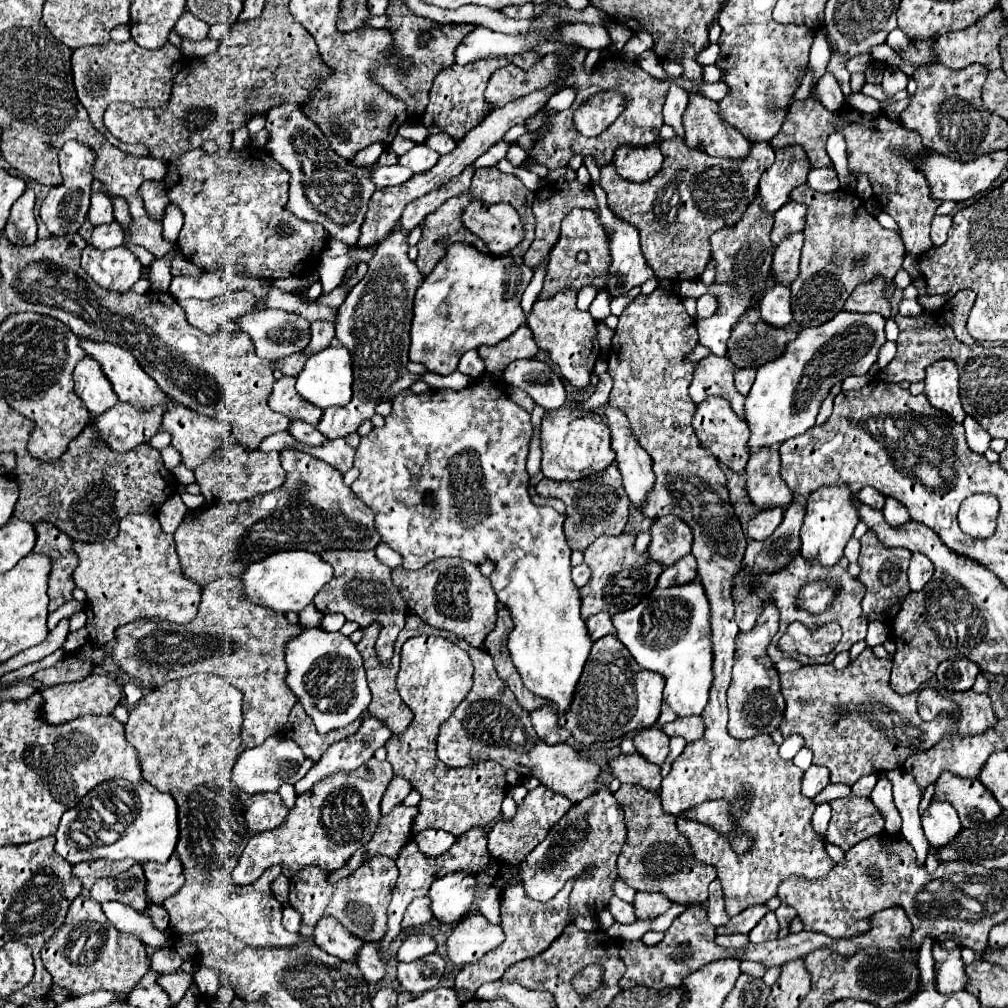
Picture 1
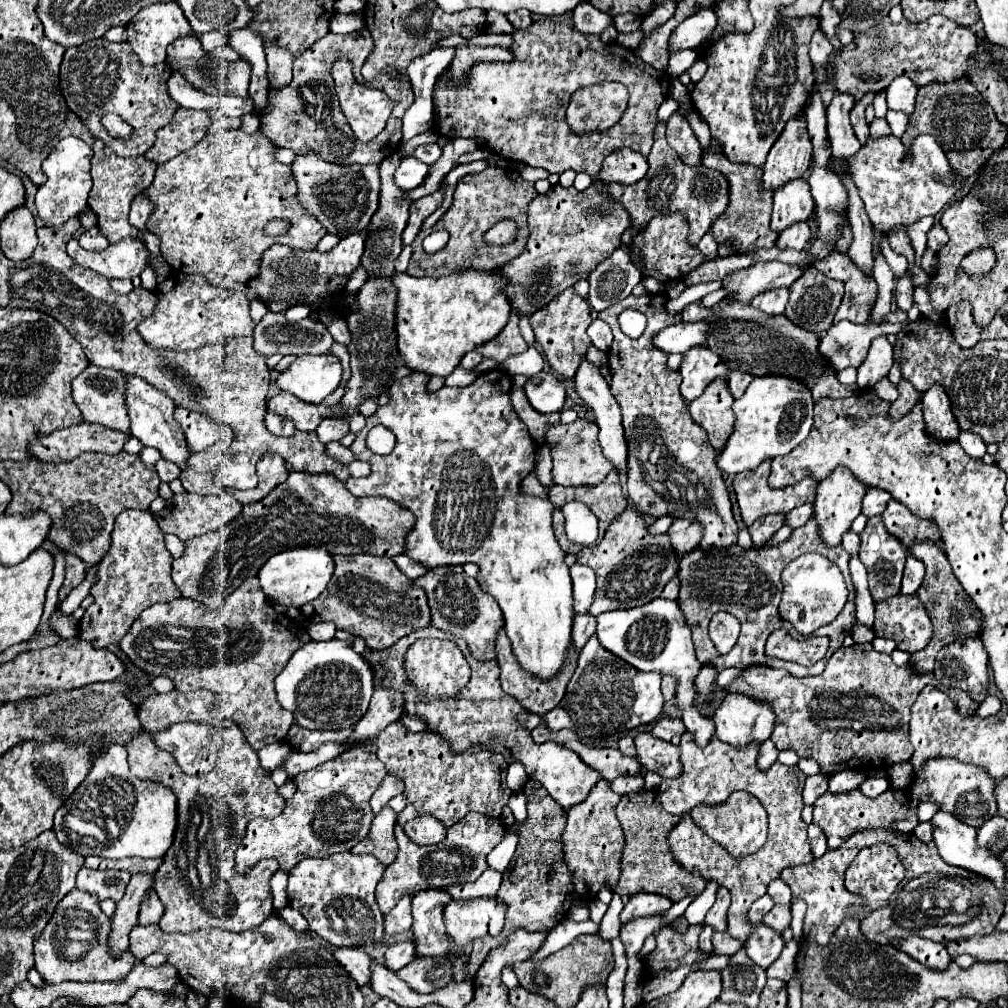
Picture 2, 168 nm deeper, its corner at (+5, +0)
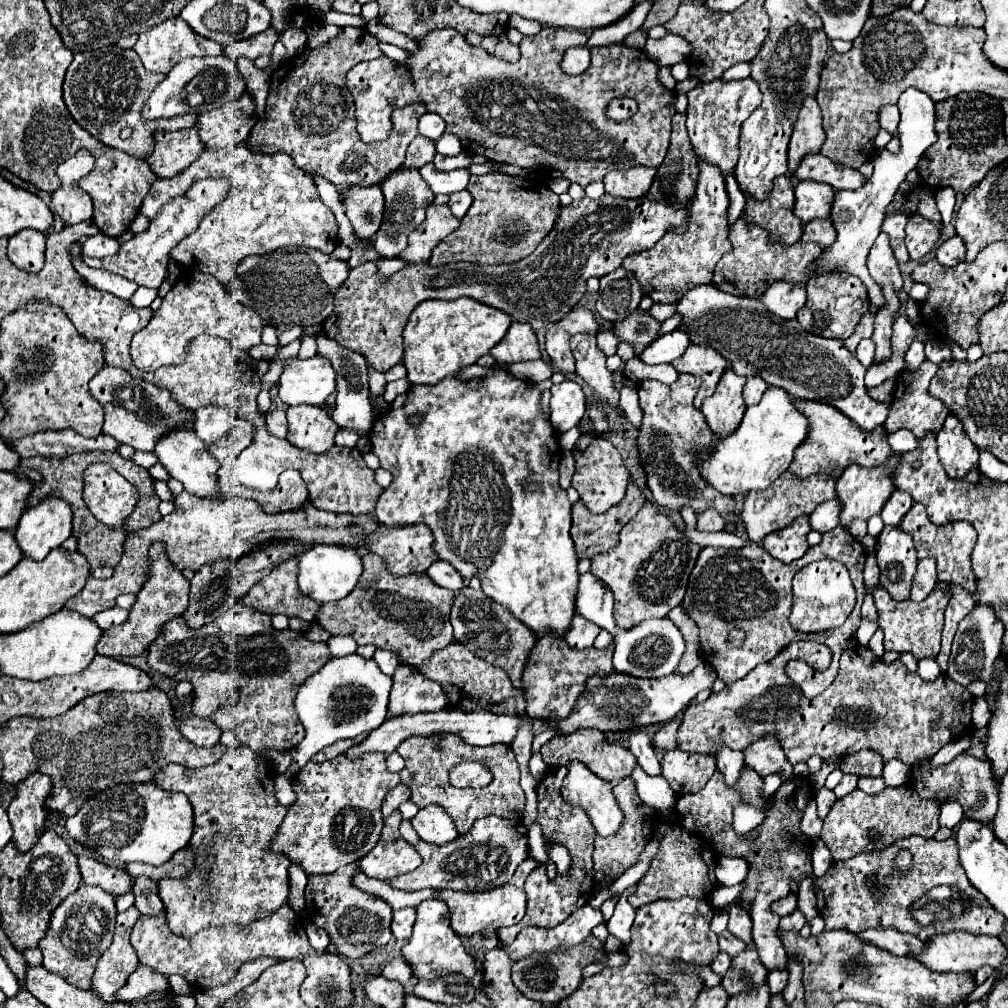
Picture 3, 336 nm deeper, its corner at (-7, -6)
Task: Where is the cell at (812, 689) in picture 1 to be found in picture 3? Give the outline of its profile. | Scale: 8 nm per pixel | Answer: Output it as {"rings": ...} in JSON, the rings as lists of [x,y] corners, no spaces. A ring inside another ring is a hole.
{"rings":[[[797,641],[787,645],[771,661],[755,667],[747,677],[737,681],[737,687],[731,683],[719,693],[711,693],[705,703],[691,705],[681,721],[679,727],[679,749],[691,753],[709,753],[715,749],[717,743],[725,743],[731,749],[743,751],[753,739],[775,733],[781,739],[781,747],[789,763],[807,761],[813,755],[819,755],[823,761],[827,759],[845,759],[857,751],[871,749],[883,755],[883,763],[891,759],[901,759],[905,765],[913,767],[919,761],[929,761],[941,747],[949,743],[955,735],[967,731],[971,727],[971,709],[973,709],[973,695],[955,683],[953,679],[939,675],[935,681],[923,681],[917,673],[907,671],[901,661],[885,663],[877,657],[869,647],[853,647],[843,651],[839,675],[825,689],[825,693],[807,699],[799,687],[789,679],[783,667],[791,659],[801,659],[809,663],[815,671],[825,671],[831,663],[831,649],[827,645],[819,645],[815,641]]]}

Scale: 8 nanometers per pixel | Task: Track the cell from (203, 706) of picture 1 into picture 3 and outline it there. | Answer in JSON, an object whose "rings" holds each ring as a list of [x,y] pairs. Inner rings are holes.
{"rings":[[[239,745],[235,751],[227,751],[223,759],[211,767],[187,769],[177,763],[169,763],[165,769],[155,773],[153,783],[167,791],[181,791],[189,797],[195,813],[195,831],[189,841],[189,849],[195,855],[195,869],[189,871],[183,879],[161,879],[159,897],[165,905],[165,917],[171,927],[171,933],[179,937],[191,937],[205,927],[215,925],[241,925],[263,919],[275,913],[289,895],[289,859],[269,848],[269,839],[281,825],[287,807],[283,807],[275,797],[275,779],[277,771],[247,745]],[[227,831],[235,831],[235,839],[227,839]]]}

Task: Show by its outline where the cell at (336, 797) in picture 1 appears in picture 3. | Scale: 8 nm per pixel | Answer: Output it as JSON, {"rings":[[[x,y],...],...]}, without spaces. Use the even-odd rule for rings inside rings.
{"rings":[[[369,753],[361,759],[339,755],[325,763],[309,761],[291,783],[297,801],[289,807],[269,847],[311,875],[333,873],[347,863],[359,861],[377,845],[383,827],[381,803],[387,791],[399,783],[399,775],[387,771],[383,753]]]}

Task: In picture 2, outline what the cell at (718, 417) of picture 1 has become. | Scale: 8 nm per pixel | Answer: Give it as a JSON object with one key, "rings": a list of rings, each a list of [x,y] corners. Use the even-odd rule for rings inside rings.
{"rings":[[[713,381],[705,387],[705,391],[689,403],[691,417],[707,431],[709,443],[719,451],[719,445],[727,441],[731,429],[735,425],[735,415],[731,413],[733,397],[727,389],[727,381]]]}

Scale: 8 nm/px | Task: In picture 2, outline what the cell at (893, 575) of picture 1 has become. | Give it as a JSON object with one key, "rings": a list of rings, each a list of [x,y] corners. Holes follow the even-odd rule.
{"rings":[[[871,517],[867,527],[861,533],[861,549],[859,549],[859,557],[865,563],[867,571],[869,571],[869,589],[871,589],[871,597],[875,603],[893,597],[899,593],[901,587],[901,575],[903,575],[903,567],[905,567],[905,559],[907,559],[907,551],[903,549],[903,545],[885,529],[881,517]]]}

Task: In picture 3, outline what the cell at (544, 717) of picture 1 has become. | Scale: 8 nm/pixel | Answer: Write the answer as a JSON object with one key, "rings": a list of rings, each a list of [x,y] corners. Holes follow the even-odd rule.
{"rings":[[[579,729],[571,735],[557,735],[553,739],[549,739],[543,747],[541,747],[541,757],[549,767],[559,767],[565,765],[567,761],[581,761],[585,763],[595,775],[599,775],[601,779],[615,783],[619,779],[625,779],[631,775],[631,771],[637,767],[637,759],[635,755],[631,755],[629,749],[621,747],[621,745],[609,745],[603,741],[603,733],[595,731],[595,729]]]}

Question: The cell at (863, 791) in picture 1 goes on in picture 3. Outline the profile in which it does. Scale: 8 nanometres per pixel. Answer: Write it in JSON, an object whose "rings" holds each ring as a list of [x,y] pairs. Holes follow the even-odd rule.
{"rings":[[[851,773],[844,774],[837,787],[833,789],[833,793],[841,799],[841,797],[845,797],[857,789],[857,781],[859,781],[857,775]]]}

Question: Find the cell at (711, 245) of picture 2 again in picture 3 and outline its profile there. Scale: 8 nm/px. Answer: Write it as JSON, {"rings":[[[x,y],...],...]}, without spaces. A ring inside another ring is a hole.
{"rings":[[[725,175],[725,183],[727,183],[727,195],[729,195],[729,209],[727,209],[727,223],[735,223],[745,207],[745,195],[737,183],[737,179],[731,175]]]}

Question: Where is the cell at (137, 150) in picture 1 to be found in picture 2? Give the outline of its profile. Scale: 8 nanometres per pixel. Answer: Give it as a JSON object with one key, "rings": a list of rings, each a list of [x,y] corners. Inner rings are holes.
{"rings":[[[107,39],[87,41],[79,47],[71,47],[63,55],[59,87],[67,101],[67,107],[87,125],[87,129],[105,141],[119,157],[143,155],[155,143],[155,131],[165,127],[179,105],[167,93],[167,79],[171,77],[171,69],[167,63],[145,67],[135,57],[129,43],[109,43]],[[105,113],[121,115],[131,127],[133,133],[127,139],[111,137],[101,125],[101,117]]]}

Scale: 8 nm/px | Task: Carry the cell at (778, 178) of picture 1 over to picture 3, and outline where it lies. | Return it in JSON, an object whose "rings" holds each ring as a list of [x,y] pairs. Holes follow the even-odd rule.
{"rings":[[[807,97],[801,107],[799,119],[793,127],[793,135],[789,143],[789,163],[787,163],[789,175],[791,171],[795,171],[795,167],[799,167],[803,155],[819,153],[823,141],[825,141],[825,131],[821,125],[821,109],[815,97]]]}

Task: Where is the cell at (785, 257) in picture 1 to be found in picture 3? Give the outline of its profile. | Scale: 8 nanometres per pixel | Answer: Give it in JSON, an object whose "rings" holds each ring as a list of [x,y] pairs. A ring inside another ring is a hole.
{"rings":[[[815,219],[807,223],[803,229],[801,241],[805,243],[813,241],[813,243],[819,243],[821,247],[829,247],[835,241],[835,229],[833,229],[831,219]]]}

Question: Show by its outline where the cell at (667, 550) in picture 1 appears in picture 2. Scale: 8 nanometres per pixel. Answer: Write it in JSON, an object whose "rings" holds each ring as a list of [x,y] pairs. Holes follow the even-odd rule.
{"rings":[[[675,519],[667,535],[671,537],[671,543],[675,545],[679,557],[681,557],[701,543],[703,525],[699,521],[691,521],[691,519]]]}

